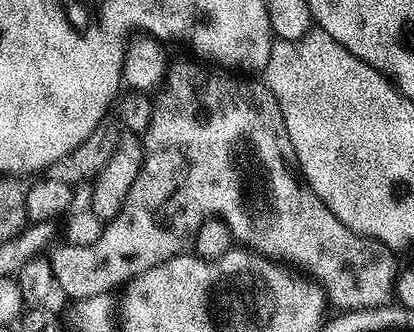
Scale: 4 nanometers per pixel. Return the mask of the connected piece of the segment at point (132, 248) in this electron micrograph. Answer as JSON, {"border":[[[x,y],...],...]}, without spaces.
{"border":[[[172,59],[167,65],[167,75],[154,93],[149,126],[141,134],[143,165],[137,182],[133,182],[133,190],[129,190],[129,198],[125,198],[125,206],[121,206],[121,214],[117,214],[115,220],[106,221],[101,238],[97,238],[93,246],[64,243],[63,248],[50,253],[58,291],[63,291],[68,301],[114,293],[114,288],[122,289],[133,278],[145,274],[145,270],[180,255],[206,216],[220,216],[236,245],[256,256],[292,264],[308,272],[324,297],[336,304],[336,309],[390,305],[397,279],[396,253],[381,242],[349,230],[349,226],[342,224],[333,210],[313,194],[297,171],[293,142],[289,142],[277,98],[273,98],[266,83],[259,81],[258,84],[255,81],[258,79],[244,78],[191,60]]]}

